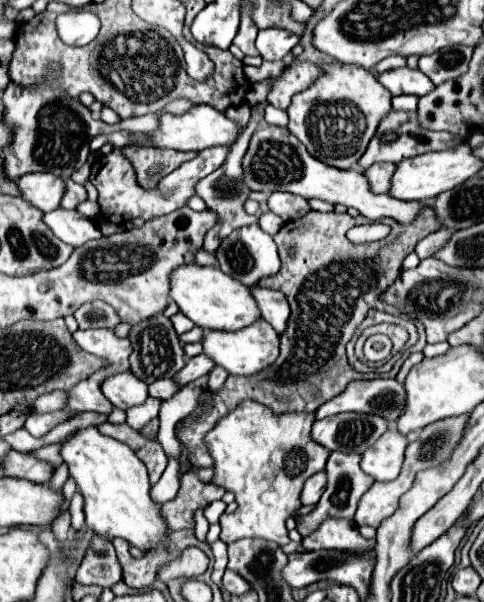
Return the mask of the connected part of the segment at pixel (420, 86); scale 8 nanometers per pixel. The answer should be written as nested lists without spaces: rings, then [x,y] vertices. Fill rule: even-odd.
[[[397,68],[397,70],[389,70],[379,74],[379,82],[393,94],[413,94],[413,96],[425,96],[429,94],[435,86],[433,82],[427,80],[425,74],[421,74],[419,70],[413,68]]]

